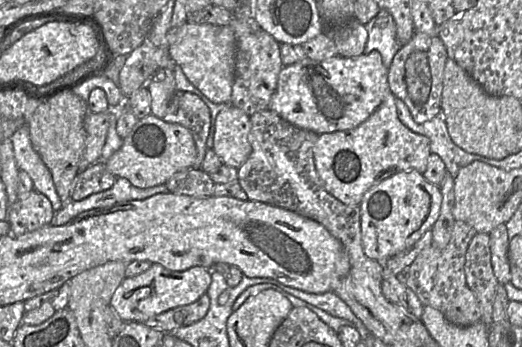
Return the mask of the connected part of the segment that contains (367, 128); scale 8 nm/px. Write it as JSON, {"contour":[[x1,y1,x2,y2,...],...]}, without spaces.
{"contour":[[389,90,380,106,363,123,351,130,320,134,314,146,316,171,326,190,346,205,357,206,367,190,393,174,404,170,424,173,430,157,430,140,411,131,398,118,396,97]]}

